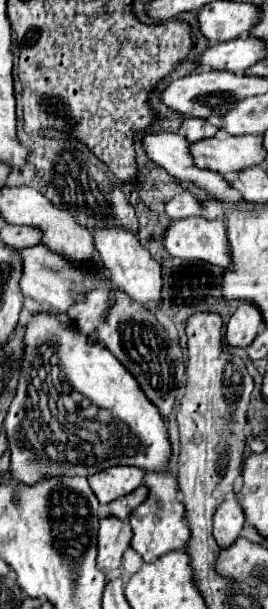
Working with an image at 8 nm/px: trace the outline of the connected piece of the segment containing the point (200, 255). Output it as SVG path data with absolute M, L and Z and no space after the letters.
M189 216L171 220L163 234L165 250L175 258L201 260L215 266L229 266L229 246L225 246L225 224Z

